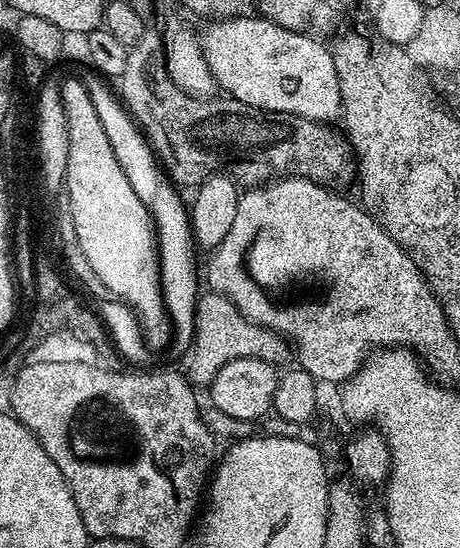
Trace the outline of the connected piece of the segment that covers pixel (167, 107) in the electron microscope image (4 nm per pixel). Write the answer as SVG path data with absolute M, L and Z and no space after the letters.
M145 26L138 45L128 48L126 69L122 69L118 83L120 83L118 95L124 107L147 136L168 179L181 188L195 189L221 169L245 188L267 183L277 177L303 177L316 183L336 185L332 183L348 183L351 179L353 182L357 174L352 145L337 128L337 132L335 131L335 126L315 123L294 113L263 111L231 97L216 99L217 97L201 97L183 91L174 83L167 71L164 39L159 26Z

